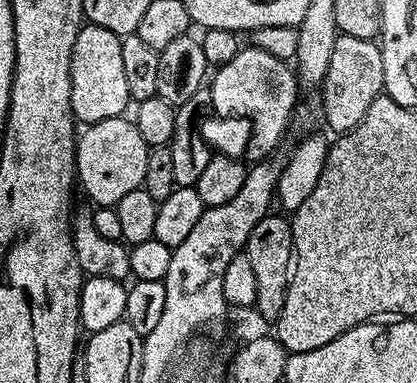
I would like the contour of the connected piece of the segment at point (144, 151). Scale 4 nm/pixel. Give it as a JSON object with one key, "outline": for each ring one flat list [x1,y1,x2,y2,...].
{"outline":[[124,116,106,118,97,124,87,125,79,133,76,141,76,175,79,187,84,187,84,192,93,200,91,203,96,206,114,206,130,190,141,187,146,178,146,158,149,154,149,147,142,142,142,134,138,134,135,123]]}

